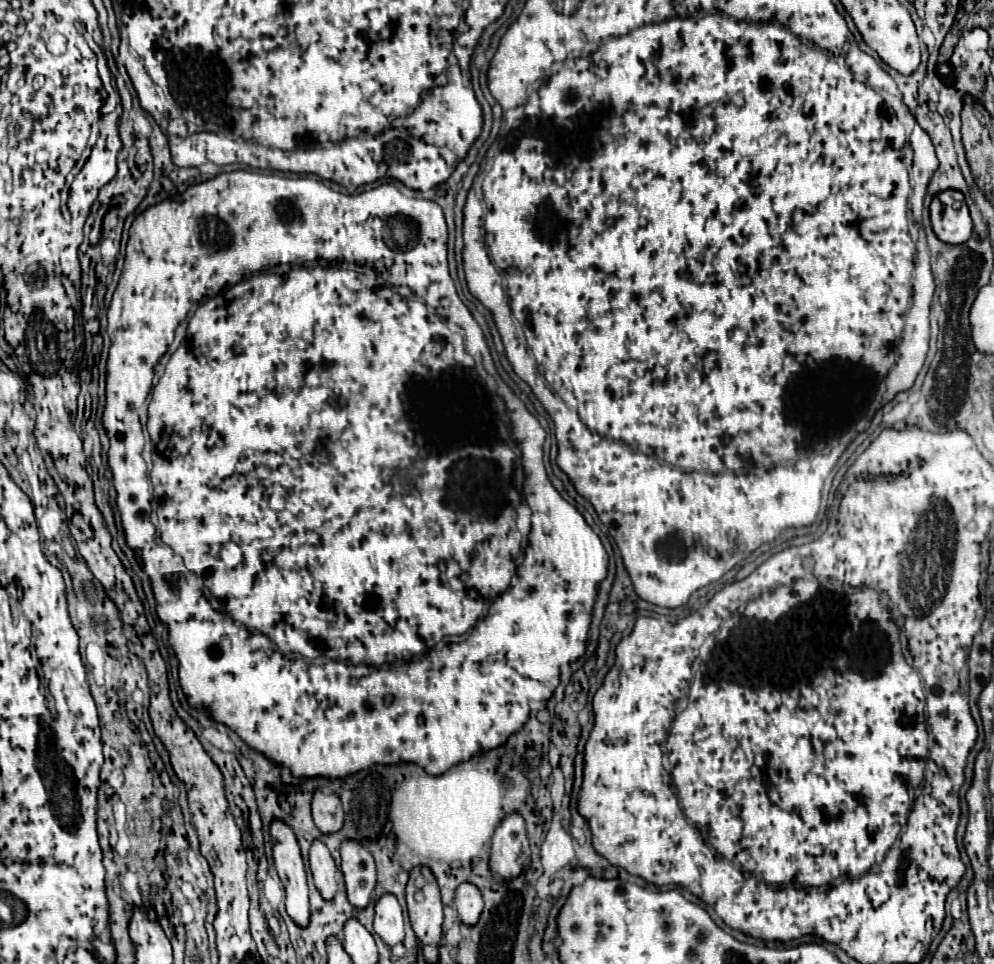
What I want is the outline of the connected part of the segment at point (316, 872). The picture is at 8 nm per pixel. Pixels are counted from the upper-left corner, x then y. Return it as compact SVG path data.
M315 840L311 850L309 850L309 864L311 864L311 874L317 890L325 900L333 900L337 894L337 866L333 862L331 852L321 840Z

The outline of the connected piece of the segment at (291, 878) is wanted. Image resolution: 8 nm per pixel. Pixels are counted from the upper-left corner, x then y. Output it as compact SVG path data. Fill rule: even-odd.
M279 820L271 824L271 836L277 840L273 848L273 860L277 874L287 890L287 914L297 926L305 928L309 924L309 894L299 844L293 830Z

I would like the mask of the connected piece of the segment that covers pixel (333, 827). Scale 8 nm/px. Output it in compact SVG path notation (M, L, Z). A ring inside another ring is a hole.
M321 794L313 796L313 820L321 834L335 834L343 826L343 808L337 800L337 794Z

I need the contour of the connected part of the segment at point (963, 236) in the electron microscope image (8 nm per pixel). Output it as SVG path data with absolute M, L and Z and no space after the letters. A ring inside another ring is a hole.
M943 190L933 196L931 224L935 234L949 244L961 244L971 236L971 216L965 196L957 190Z

